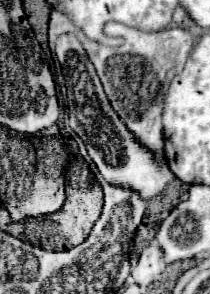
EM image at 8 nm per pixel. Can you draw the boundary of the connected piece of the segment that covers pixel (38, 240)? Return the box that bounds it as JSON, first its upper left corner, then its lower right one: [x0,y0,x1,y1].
[26,151,104,251]

